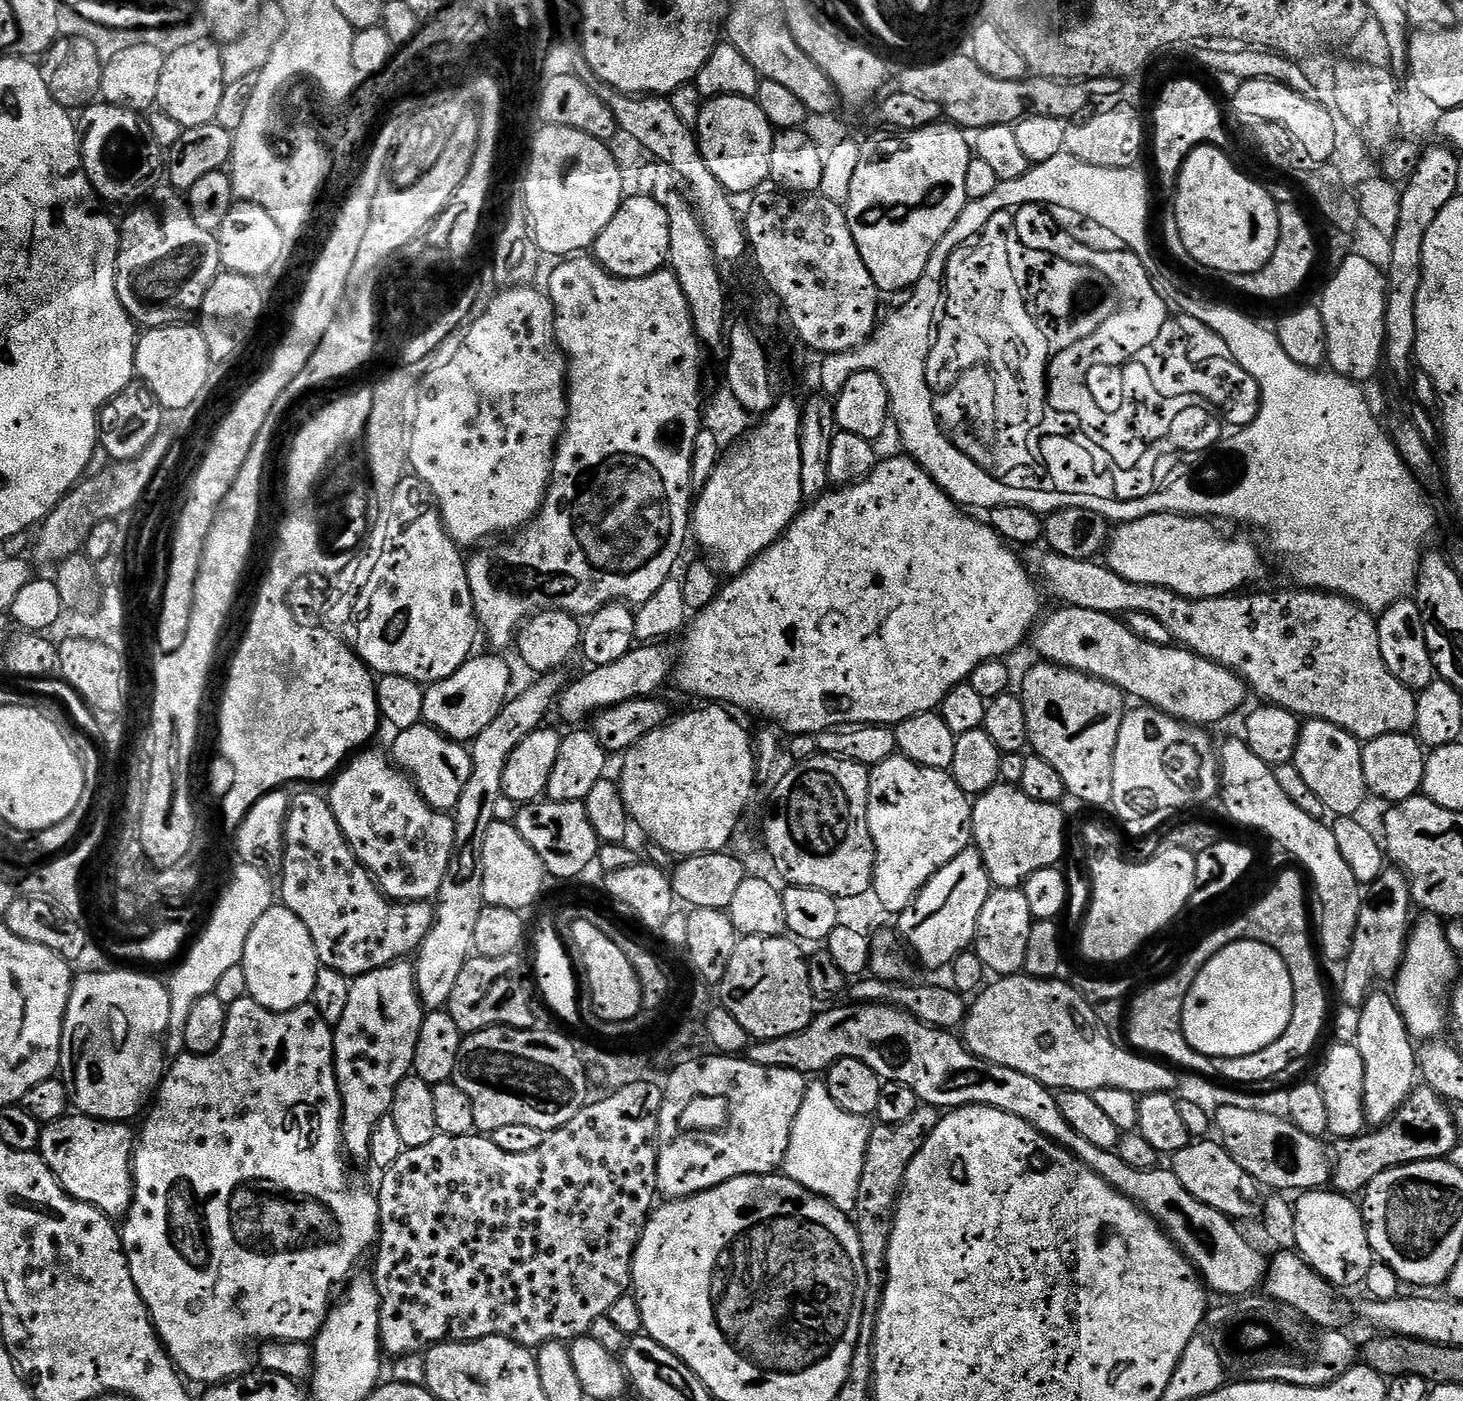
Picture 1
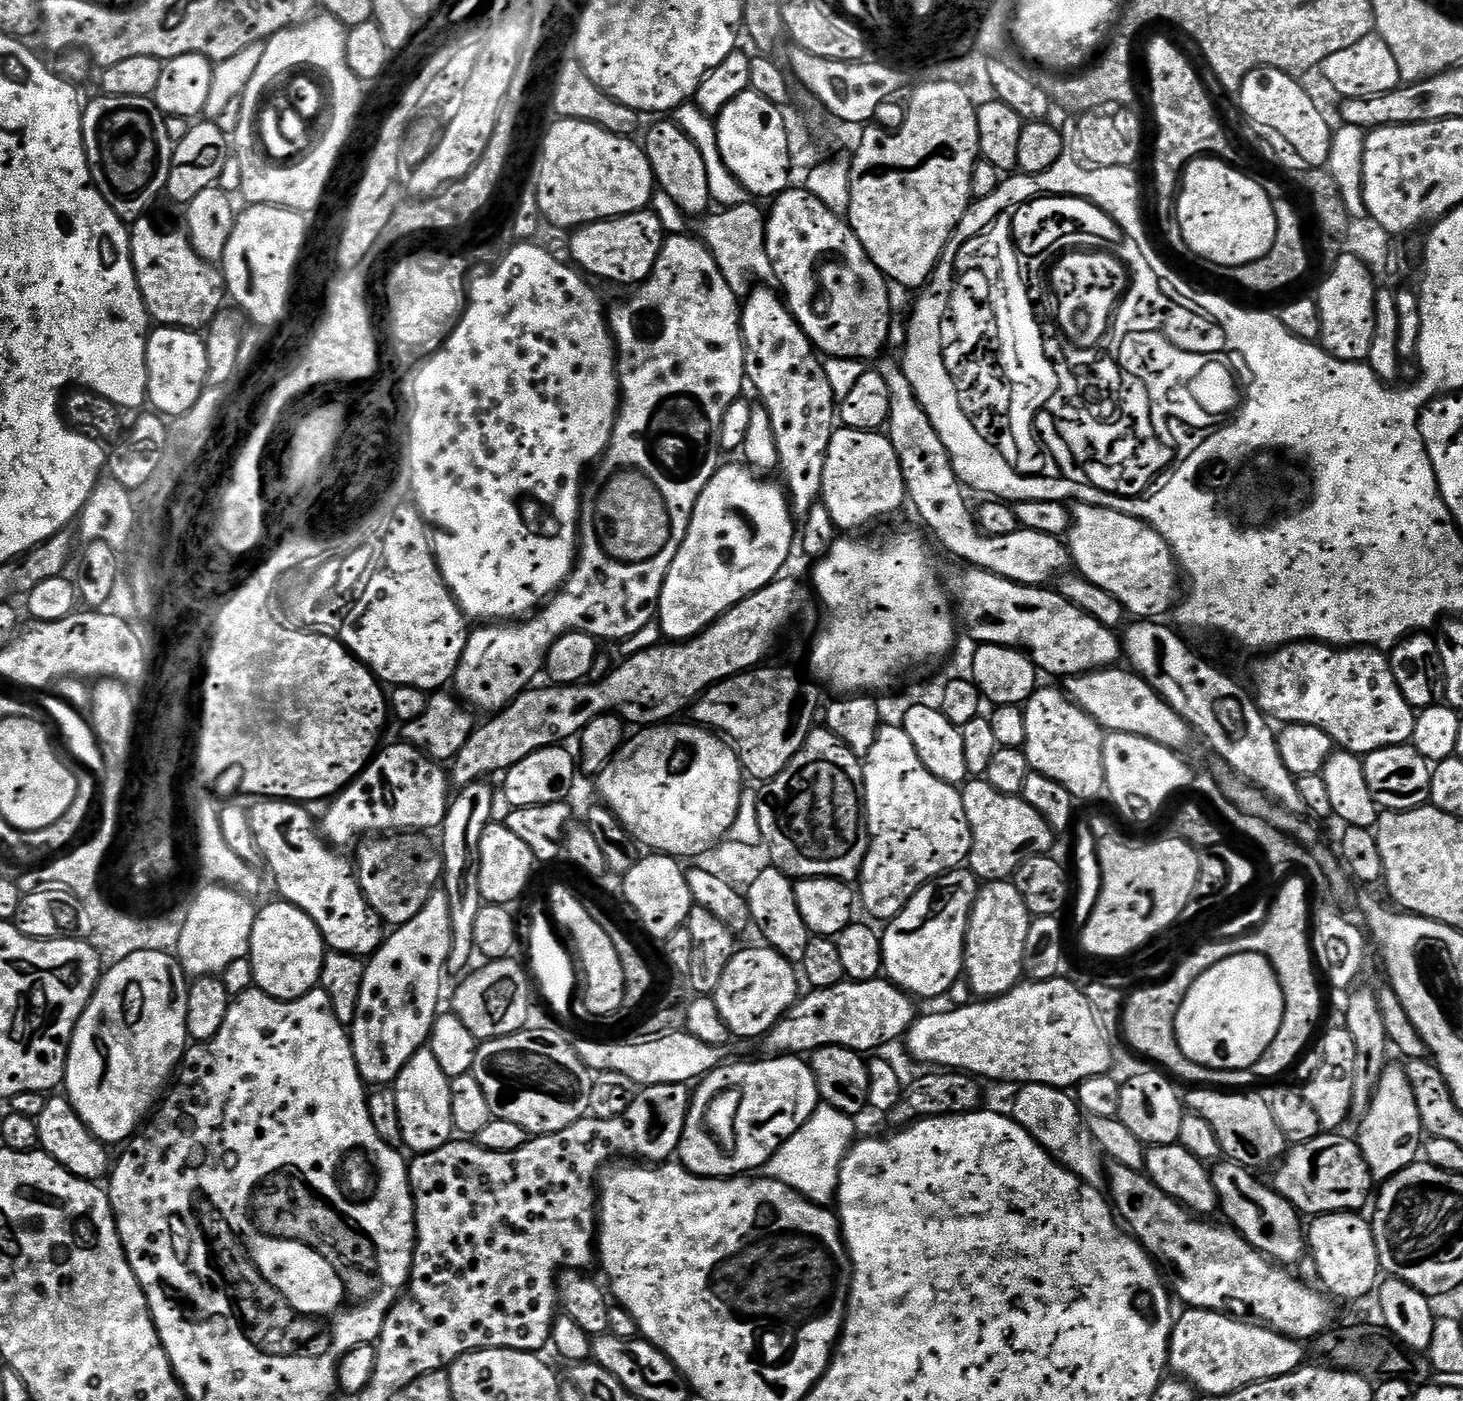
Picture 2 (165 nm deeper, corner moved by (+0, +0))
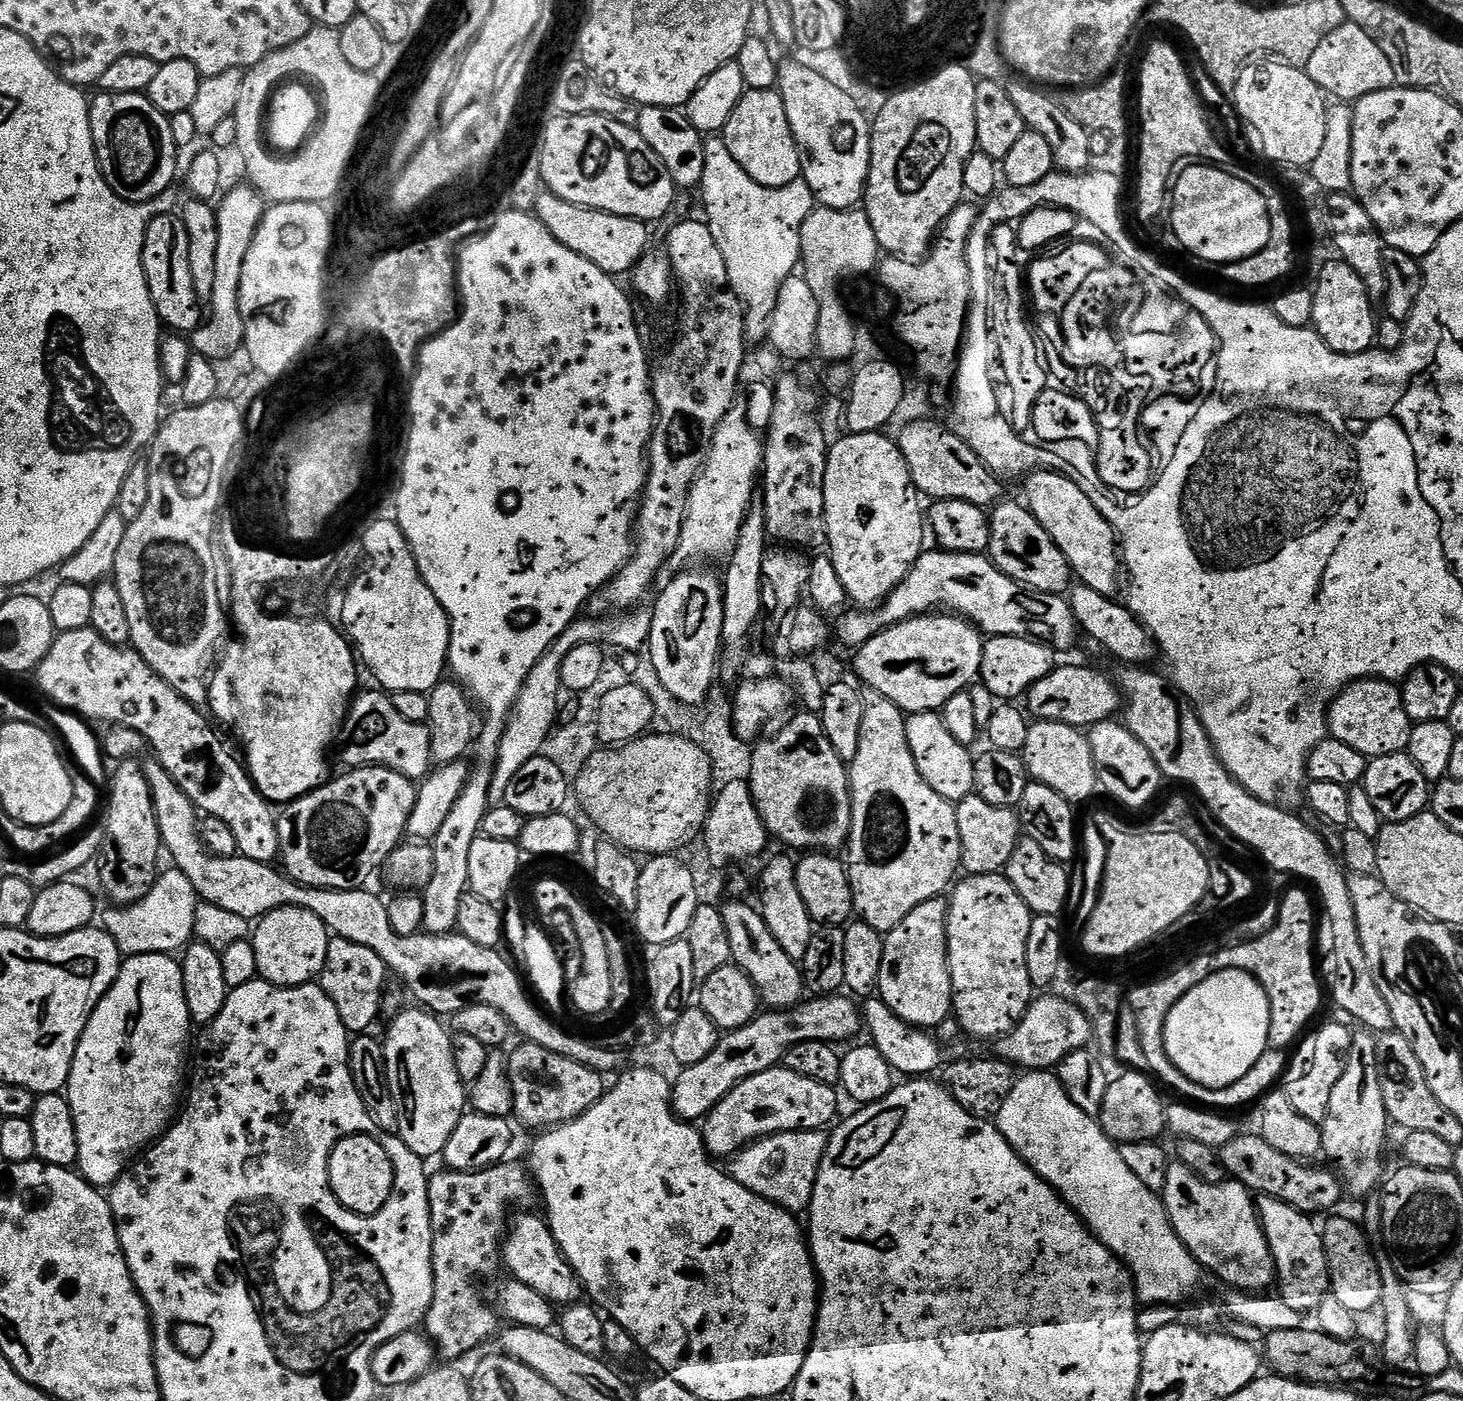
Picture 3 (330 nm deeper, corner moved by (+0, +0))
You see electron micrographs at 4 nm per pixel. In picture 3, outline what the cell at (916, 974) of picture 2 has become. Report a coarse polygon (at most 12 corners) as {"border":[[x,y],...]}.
{"border":[[948,900],[884,936],[878,996],[914,1028],[953,1015]]}

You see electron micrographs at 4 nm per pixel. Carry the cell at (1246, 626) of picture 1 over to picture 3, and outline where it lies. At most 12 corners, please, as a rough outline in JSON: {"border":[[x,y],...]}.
{"border":[[1390,680],[1328,705],[1331,739],[1369,758],[1407,749],[1413,720]]}

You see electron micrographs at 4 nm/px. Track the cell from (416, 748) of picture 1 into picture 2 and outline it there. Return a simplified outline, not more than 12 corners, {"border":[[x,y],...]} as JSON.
{"border":[[381,747],[327,805],[322,835],[432,830],[450,803],[445,765]]}

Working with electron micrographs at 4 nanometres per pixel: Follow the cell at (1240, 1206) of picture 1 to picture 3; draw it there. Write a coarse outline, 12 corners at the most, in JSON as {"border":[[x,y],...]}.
{"border":[[1260,1196],[1278,1298],[1315,1313],[1330,1292],[1311,1215]]}

